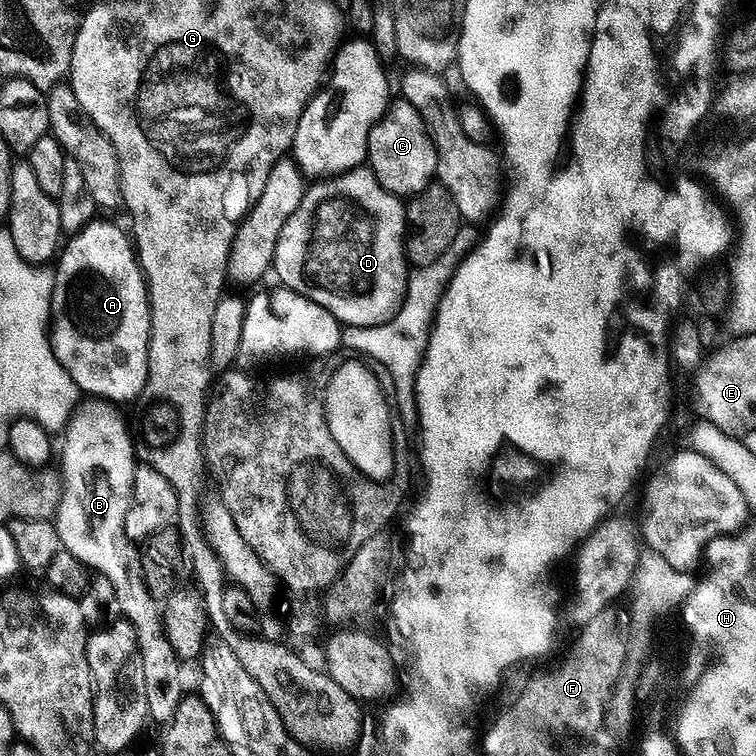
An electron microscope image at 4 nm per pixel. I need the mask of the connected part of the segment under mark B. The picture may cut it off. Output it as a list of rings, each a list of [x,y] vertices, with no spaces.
[[[99,398],[81,403],[68,419],[63,429],[64,449],[59,449],[58,464],[62,473],[60,504],[56,507],[54,523],[58,530],[61,549],[81,560],[85,567],[99,576],[105,577],[115,590],[115,609],[119,615],[131,622],[135,631],[139,653],[142,654],[143,680],[146,682],[146,698],[149,717],[155,722],[169,723],[183,700],[182,662],[176,651],[170,646],[168,636],[164,632],[164,619],[161,603],[151,594],[145,584],[142,552],[132,545],[133,537],[128,527],[128,511],[132,506],[132,487],[136,478],[138,457],[134,447],[134,436],[130,424],[124,421],[115,403]]]

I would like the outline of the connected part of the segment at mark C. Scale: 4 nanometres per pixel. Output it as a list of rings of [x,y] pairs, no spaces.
[[[403,98],[393,99],[389,103],[388,109],[384,111],[382,119],[370,130],[366,164],[367,167],[372,169],[374,178],[378,178],[378,182],[387,192],[393,192],[401,198],[417,196],[436,180],[436,147],[432,141],[432,136],[418,114],[418,110],[408,100]]]

